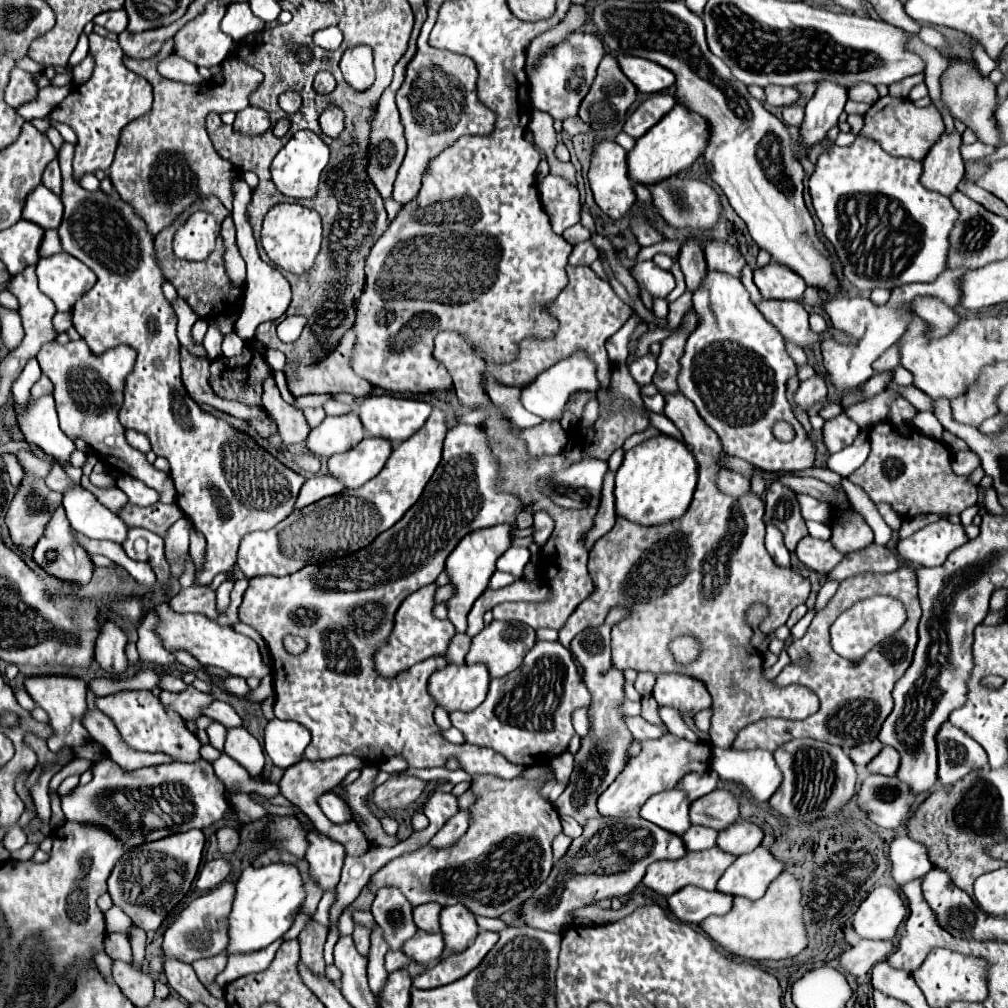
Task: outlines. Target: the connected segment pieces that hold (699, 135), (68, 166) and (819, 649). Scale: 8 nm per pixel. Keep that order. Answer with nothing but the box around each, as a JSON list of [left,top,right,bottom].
[[626,104,710,186],[58,142,306,586],[734,568,920,752]]

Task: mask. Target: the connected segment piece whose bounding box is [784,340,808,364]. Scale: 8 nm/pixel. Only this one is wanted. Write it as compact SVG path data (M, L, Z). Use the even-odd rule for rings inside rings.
M784 340L784 344L786 344L786 352L790 354L790 358L796 364L808 364L808 356L806 356L806 352L800 346L796 346L794 342L788 342L788 340Z

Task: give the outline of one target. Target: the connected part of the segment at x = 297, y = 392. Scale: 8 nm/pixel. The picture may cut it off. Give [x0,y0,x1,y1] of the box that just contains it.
[284,330,374,398]

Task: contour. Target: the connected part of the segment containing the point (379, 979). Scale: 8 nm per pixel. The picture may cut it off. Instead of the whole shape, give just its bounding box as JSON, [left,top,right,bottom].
[368,924,388,994]

